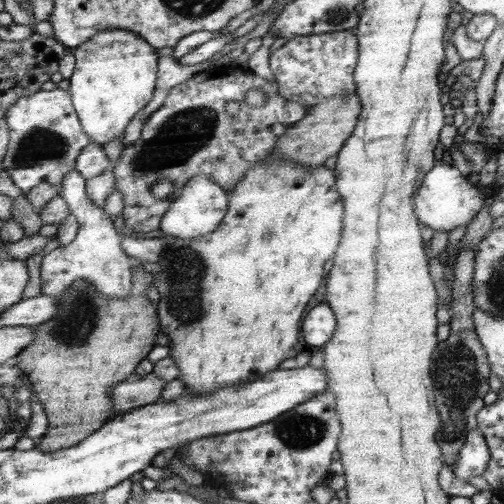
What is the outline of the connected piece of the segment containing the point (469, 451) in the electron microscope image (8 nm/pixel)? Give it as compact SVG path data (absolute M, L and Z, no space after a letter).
M476 428L467 434L465 445L460 449L458 460L452 466L455 477L468 482L472 476L481 476L490 460L489 445L483 432Z

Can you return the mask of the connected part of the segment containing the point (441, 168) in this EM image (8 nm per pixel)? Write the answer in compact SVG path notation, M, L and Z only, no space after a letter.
M441 157L434 164L433 170L422 179L422 186L414 199L415 208L422 224L430 226L435 232L449 233L460 226L468 227L475 216L486 207L486 196L489 193L489 190L476 186L476 183L472 184L454 166L448 166L448 162L444 164Z

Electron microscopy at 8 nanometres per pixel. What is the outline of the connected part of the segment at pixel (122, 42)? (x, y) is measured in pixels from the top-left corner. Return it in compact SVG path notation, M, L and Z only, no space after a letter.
M111 28L97 32L84 44L71 49L75 56L75 71L70 76L69 91L73 107L81 118L82 129L90 136L92 143L100 146L118 140L124 135L130 121L142 112L151 100L157 86L158 51L135 32L123 28Z

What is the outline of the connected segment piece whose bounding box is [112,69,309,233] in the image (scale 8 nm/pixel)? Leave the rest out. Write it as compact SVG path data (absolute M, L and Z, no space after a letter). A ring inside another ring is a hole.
M207 69L177 84L166 96L163 105L144 123L140 139L124 148L118 162L112 167L112 174L116 178L116 190L122 192L122 200L124 200L124 208L121 214L125 225L137 233L150 232L160 227L163 215L171 205L171 198L156 201L150 193L150 188L152 188L154 182L164 180L164 178L170 178L174 182L174 195L172 197L178 197L188 185L190 179L198 177L198 175L206 175L212 183L216 183L228 192L234 190L238 181L242 180L242 177L256 163L268 158L272 148L276 146L278 138L271 132L271 126L276 123L284 126L296 124L296 122L300 122L302 118L306 117L308 112L307 106L282 98L278 94L277 83L268 83L262 77L255 74L246 74L242 70L232 70L232 72L212 70L210 72ZM251 88L259 88L259 90L265 92L267 99L261 107L243 104L245 94ZM230 100L241 104L238 115L229 115L226 112L224 105Z

